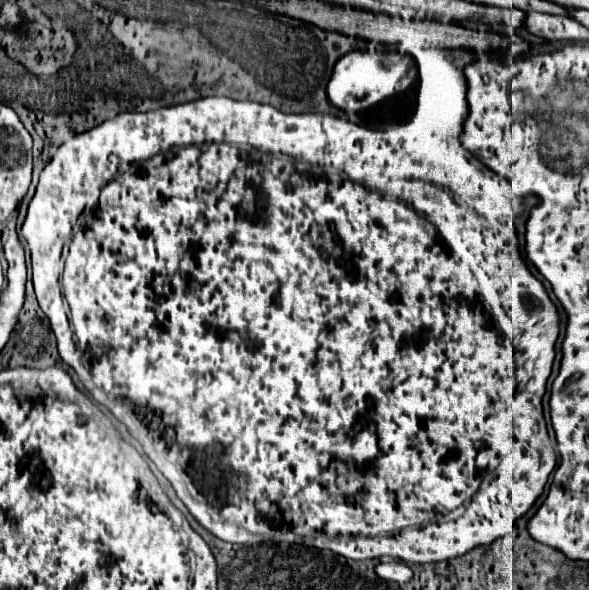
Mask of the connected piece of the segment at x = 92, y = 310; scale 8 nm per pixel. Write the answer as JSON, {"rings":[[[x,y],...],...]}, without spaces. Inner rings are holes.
{"rings":[[[219,94],[219,96],[202,97],[195,102],[183,102],[183,104],[171,106],[171,108],[119,114],[113,120],[107,120],[83,134],[73,136],[65,144],[61,144],[59,150],[55,152],[55,156],[51,158],[51,162],[43,168],[39,184],[37,184],[37,192],[29,204],[27,218],[21,228],[21,236],[25,236],[25,242],[29,244],[29,250],[31,250],[35,296],[41,310],[45,312],[45,316],[51,322],[51,330],[57,338],[59,356],[63,362],[67,362],[77,372],[79,380],[83,382],[83,386],[89,392],[101,390],[107,396],[107,404],[103,404],[103,406],[109,408],[109,412],[121,424],[125,424],[131,438],[135,438],[141,444],[147,458],[171,482],[172,487],[168,497],[184,513],[186,518],[193,516],[197,520],[197,524],[190,524],[194,530],[205,528],[207,532],[211,532],[213,536],[217,536],[225,542],[246,544],[246,546],[255,546],[255,544],[265,542],[285,542],[331,550],[331,552],[347,556],[351,560],[371,560],[371,558],[391,556],[391,558],[399,558],[405,564],[427,564],[427,562],[443,562],[443,560],[449,560],[455,556],[463,556],[477,546],[491,544],[495,538],[511,534],[517,520],[523,514],[527,514],[529,508],[535,504],[535,500],[541,496],[541,492],[547,484],[547,478],[557,464],[557,456],[555,456],[555,450],[549,442],[547,426],[543,420],[541,398],[545,394],[545,384],[551,374],[553,360],[555,360],[555,342],[559,338],[559,314],[557,314],[555,304],[547,296],[543,284],[539,280],[535,280],[521,258],[517,230],[515,230],[515,218],[521,212],[521,200],[511,192],[509,180],[497,176],[495,172],[491,172],[487,168],[485,170],[475,168],[465,158],[465,154],[461,154],[461,150],[455,150],[455,152],[441,150],[441,152],[431,154],[431,158],[427,160],[427,134],[423,138],[425,138],[425,150],[421,150],[421,146],[419,146],[419,130],[409,124],[393,124],[393,126],[387,126],[385,130],[369,130],[369,128],[357,126],[353,122],[347,122],[343,118],[335,118],[329,114],[285,114],[273,106],[267,106],[267,104],[239,102],[239,100],[231,100],[231,98],[225,98],[223,94]],[[427,164],[429,164],[429,168],[445,168],[439,178],[431,178],[433,184],[429,180],[419,180],[419,176],[427,176]],[[257,192],[261,192],[259,196],[267,196],[267,200],[269,200],[269,208],[267,208],[269,212],[261,220],[259,220],[259,214],[255,214],[255,194]],[[69,236],[71,236],[69,254],[67,254],[67,262],[63,268],[63,276],[59,278],[59,258],[61,258],[63,244],[67,242]],[[305,238],[311,240],[311,244],[307,244],[307,248],[305,248]],[[487,246],[499,248],[499,252],[503,252],[503,258],[491,258],[487,252]],[[475,278],[479,280],[479,286],[477,286]]]}

